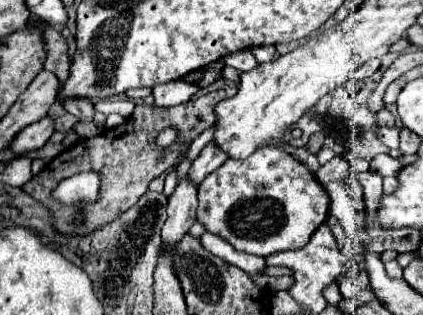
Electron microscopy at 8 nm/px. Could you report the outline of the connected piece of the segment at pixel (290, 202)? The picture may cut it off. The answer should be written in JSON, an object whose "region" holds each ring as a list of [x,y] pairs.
{"region":[[[260,147],[246,159],[228,159],[200,183],[198,201],[196,215],[198,221],[206,225],[206,231],[220,235],[238,251],[258,257],[304,247],[316,227],[328,219],[328,195],[322,191],[320,181],[308,171],[304,163],[296,161],[278,147]]]}

